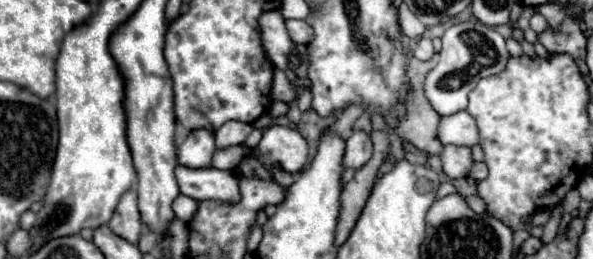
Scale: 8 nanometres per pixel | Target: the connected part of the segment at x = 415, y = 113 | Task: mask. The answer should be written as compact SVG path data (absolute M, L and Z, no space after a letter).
M410 57L408 63L410 99L406 103L406 117L400 123L400 127L394 127L394 131L400 135L400 139L408 139L418 149L438 155L442 151L442 143L438 139L438 123L442 117L434 111L430 101L426 101L422 89L422 81L434 65L436 57L432 61L418 61L416 57Z

